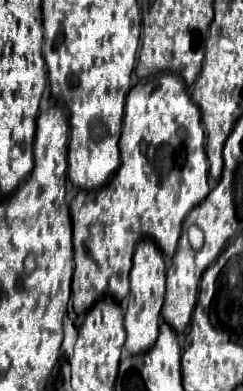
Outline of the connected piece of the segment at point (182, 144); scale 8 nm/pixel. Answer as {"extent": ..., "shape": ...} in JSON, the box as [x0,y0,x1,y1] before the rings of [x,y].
{"extent":[70,73,208,313],"shape":[[[174,73],[136,83],[126,97],[118,171],[96,189],[78,189],[70,203],[76,251],[74,311],[86,313],[102,297],[122,301],[128,295],[132,255],[140,239],[154,241],[164,255],[172,257],[182,221],[208,193],[200,109],[192,103],[186,85]]]}

